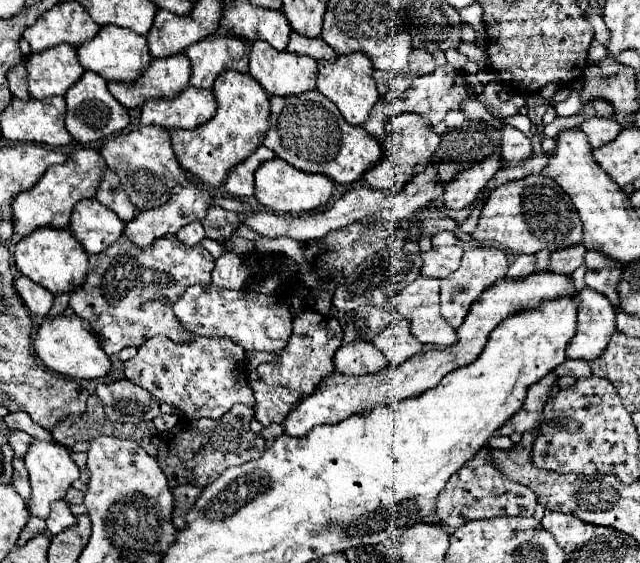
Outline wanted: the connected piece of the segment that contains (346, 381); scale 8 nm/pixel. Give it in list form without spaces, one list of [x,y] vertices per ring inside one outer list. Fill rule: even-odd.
[[[540,271],[540,273],[532,273],[524,279],[510,279],[504,277],[502,281],[496,281],[496,285],[488,287],[476,303],[472,303],[464,323],[456,329],[458,333],[458,343],[452,347],[428,347],[422,353],[418,353],[416,357],[404,361],[400,367],[384,367],[378,373],[370,373],[370,375],[344,375],[344,373],[332,373],[330,377],[326,377],[318,389],[310,395],[304,397],[284,419],[284,431],[292,437],[302,437],[306,435],[312,427],[316,425],[328,425],[328,423],[340,423],[342,419],[356,415],[356,413],[364,413],[368,409],[372,409],[372,405],[392,405],[392,403],[400,403],[402,399],[408,397],[416,397],[432,387],[436,387],[444,375],[448,375],[450,371],[470,365],[484,349],[486,341],[488,341],[488,333],[492,333],[506,317],[516,315],[524,309],[534,309],[540,305],[540,301],[552,301],[556,297],[564,297],[572,295],[574,291],[574,283],[570,275],[560,275],[560,273],[550,273],[550,271]]]

